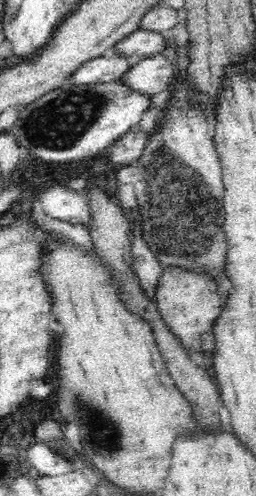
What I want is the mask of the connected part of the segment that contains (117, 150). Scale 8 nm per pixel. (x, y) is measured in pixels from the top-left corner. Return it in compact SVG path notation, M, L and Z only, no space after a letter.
M131 129L116 139L106 153L109 153L109 158L113 159L116 164L130 164L131 161L143 155L143 151L149 143L149 137L151 137L151 132Z

